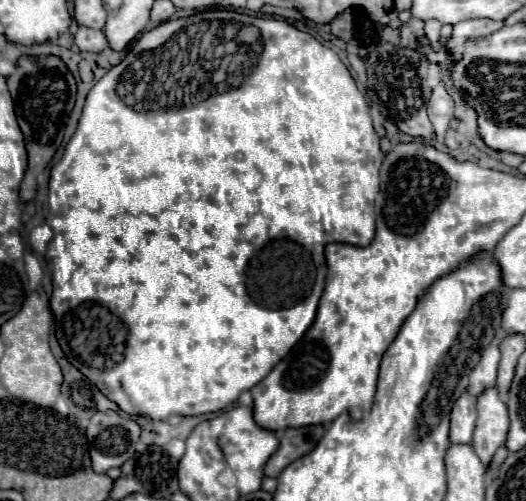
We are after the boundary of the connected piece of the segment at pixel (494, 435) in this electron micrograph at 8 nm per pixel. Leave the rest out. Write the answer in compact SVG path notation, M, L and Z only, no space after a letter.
M487 389L477 399L477 425L473 435L473 449L485 469L489 469L495 451L505 443L509 433L509 413L497 389Z

